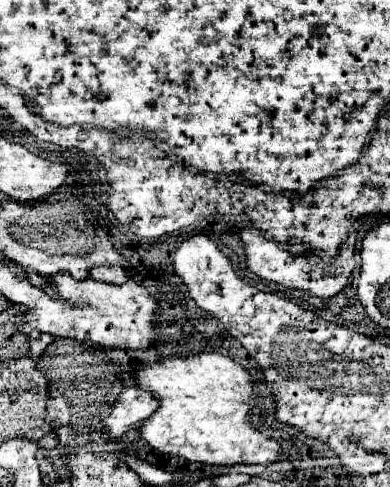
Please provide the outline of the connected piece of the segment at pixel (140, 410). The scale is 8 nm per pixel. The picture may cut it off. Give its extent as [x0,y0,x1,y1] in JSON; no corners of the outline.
[104,386,158,438]

